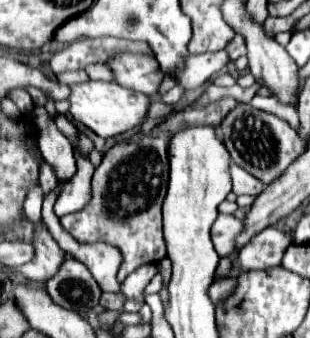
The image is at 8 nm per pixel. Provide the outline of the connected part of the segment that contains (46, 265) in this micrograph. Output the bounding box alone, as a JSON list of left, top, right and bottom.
[16,227,66,281]

